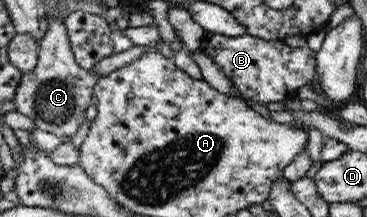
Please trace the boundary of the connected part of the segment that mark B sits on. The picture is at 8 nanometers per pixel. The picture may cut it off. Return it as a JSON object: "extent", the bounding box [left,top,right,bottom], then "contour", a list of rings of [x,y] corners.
{"extent":[198,34,316,105],"contour":[[[246,34],[239,37],[205,36],[198,49],[221,68],[221,72],[231,81],[231,86],[237,90],[237,97],[244,102],[251,99],[263,105],[287,101],[298,87],[313,82],[316,72],[315,52],[306,46],[292,49],[280,41],[265,41]]]}

